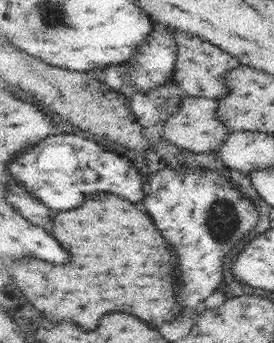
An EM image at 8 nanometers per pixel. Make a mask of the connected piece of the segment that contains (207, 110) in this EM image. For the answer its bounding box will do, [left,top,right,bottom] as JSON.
[162,95,233,153]

